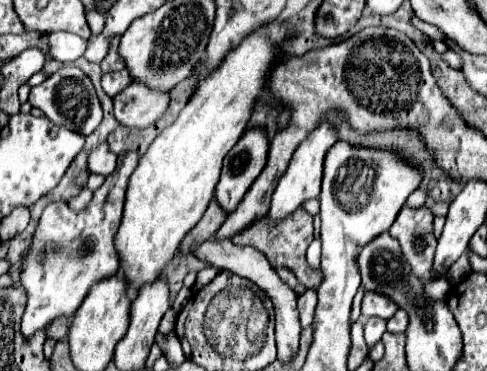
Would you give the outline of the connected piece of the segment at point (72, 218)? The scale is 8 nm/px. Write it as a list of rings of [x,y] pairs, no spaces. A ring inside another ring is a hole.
[[[126,152],[126,156],[120,156],[120,166],[106,178],[102,188],[94,192],[94,198],[86,210],[72,212],[64,202],[52,202],[44,210],[32,246],[22,258],[20,286],[28,294],[26,312],[22,316],[24,336],[32,336],[36,330],[46,328],[58,316],[74,314],[92,284],[118,272],[120,260],[114,246],[114,236],[116,228],[120,226],[128,178],[136,170],[136,164],[136,152]]]

